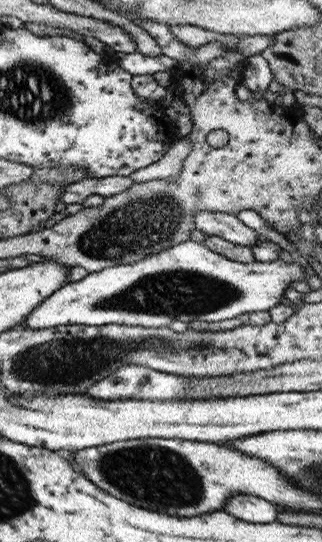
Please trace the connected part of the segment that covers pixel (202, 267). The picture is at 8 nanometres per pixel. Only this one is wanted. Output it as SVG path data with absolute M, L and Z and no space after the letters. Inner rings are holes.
M196 241L170 246L167 250L146 256L133 264L120 264L103 268L99 272L87 273L77 282L67 283L59 291L40 302L22 320L24 329L49 328L57 325L84 324L85 326L101 326L103 324L139 325L145 328L165 327L178 319L179 322L195 321L214 323L229 320L236 316L273 308L285 291L290 289L291 282L301 281L303 269L299 264L285 263L278 260L237 262L212 251Z

